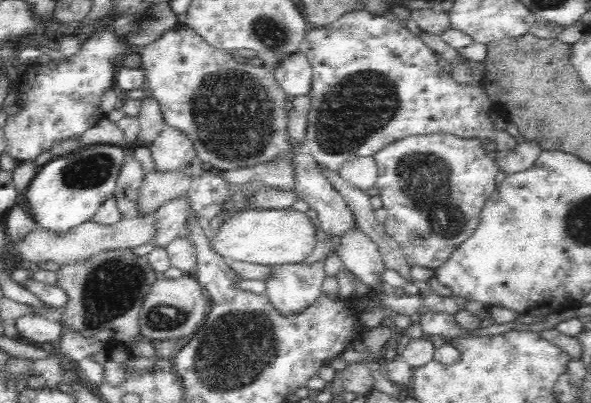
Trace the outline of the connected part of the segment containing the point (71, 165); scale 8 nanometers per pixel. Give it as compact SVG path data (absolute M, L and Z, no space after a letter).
M93 145L62 157L54 157L39 168L21 200L33 211L37 227L65 233L90 221L102 204L114 195L117 179L129 152L121 146Z

